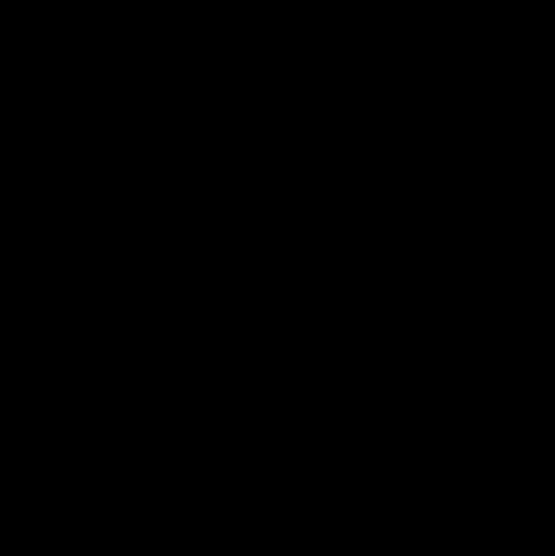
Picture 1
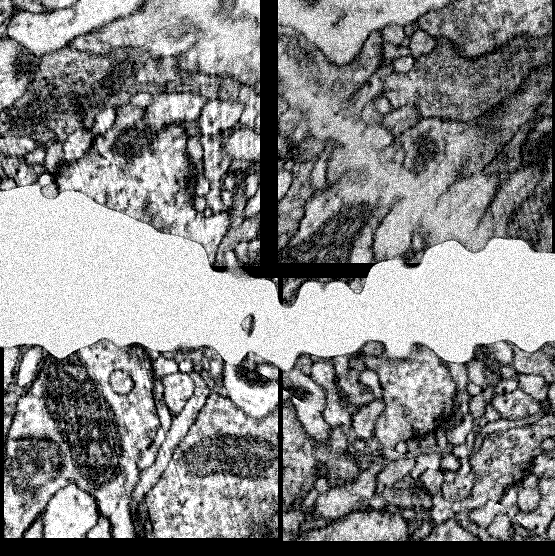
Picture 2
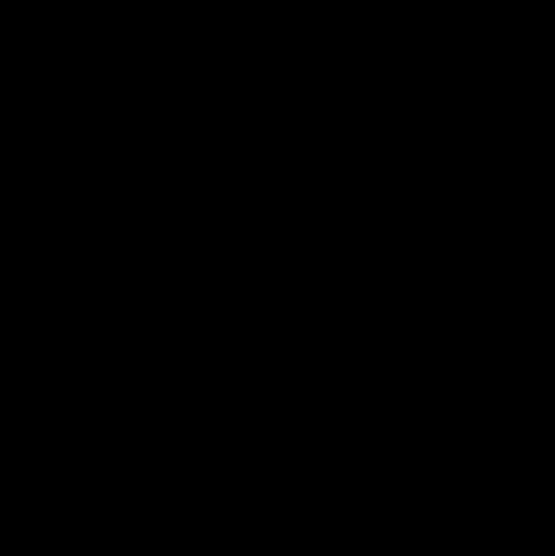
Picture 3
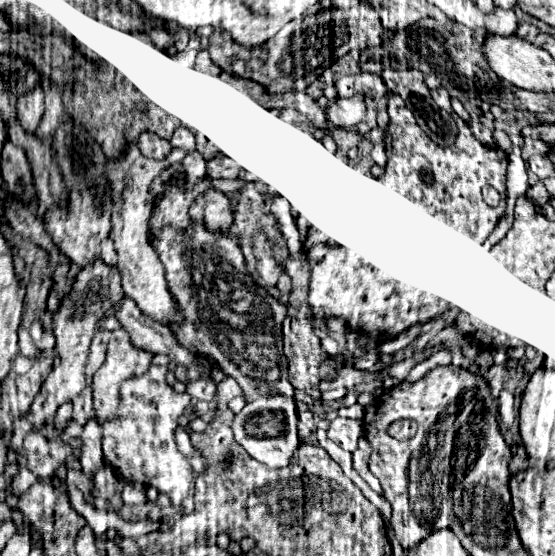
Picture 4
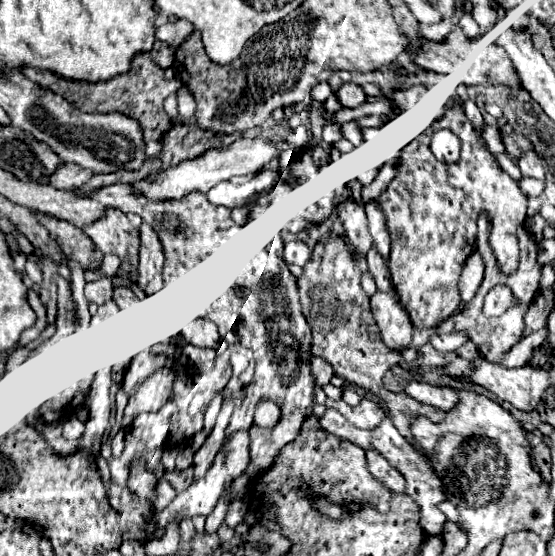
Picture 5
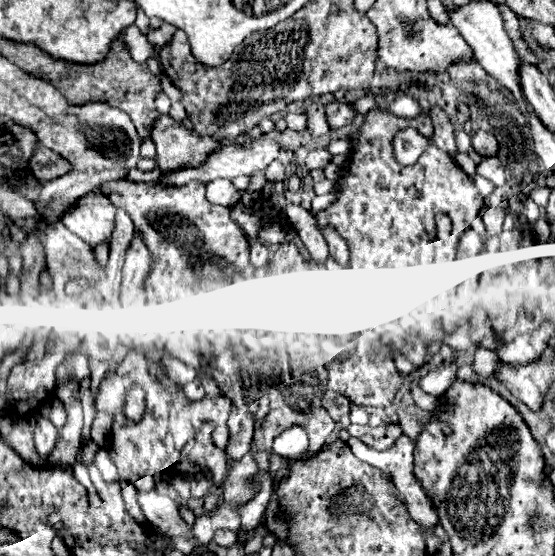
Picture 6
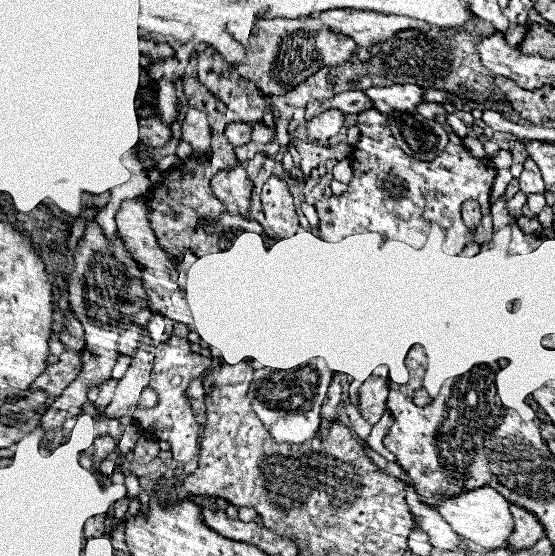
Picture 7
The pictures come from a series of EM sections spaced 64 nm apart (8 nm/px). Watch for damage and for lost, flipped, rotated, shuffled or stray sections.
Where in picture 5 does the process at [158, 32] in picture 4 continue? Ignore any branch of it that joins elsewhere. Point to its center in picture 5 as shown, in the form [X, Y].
[163, 55]

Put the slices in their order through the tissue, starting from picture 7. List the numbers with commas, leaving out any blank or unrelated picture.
7, 4, 2, 6, 5

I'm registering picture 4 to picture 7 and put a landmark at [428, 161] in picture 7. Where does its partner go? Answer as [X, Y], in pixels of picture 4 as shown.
[448, 150]

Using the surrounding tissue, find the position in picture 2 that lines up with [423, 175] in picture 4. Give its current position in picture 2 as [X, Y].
[153, 207]

